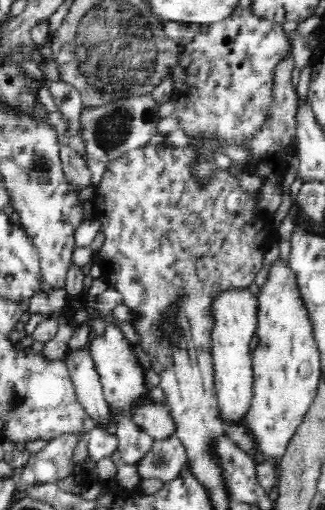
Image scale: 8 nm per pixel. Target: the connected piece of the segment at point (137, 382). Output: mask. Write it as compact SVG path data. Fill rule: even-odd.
M112 312L110 314L102 320L105 324L104 333L100 336L92 335L87 345L103 384L103 397L108 409L112 413L118 413L120 417L132 417L133 411L145 403L162 404L166 407L169 400L166 399L164 390L160 386L148 388L144 384L143 367L132 353L132 344L122 335Z

